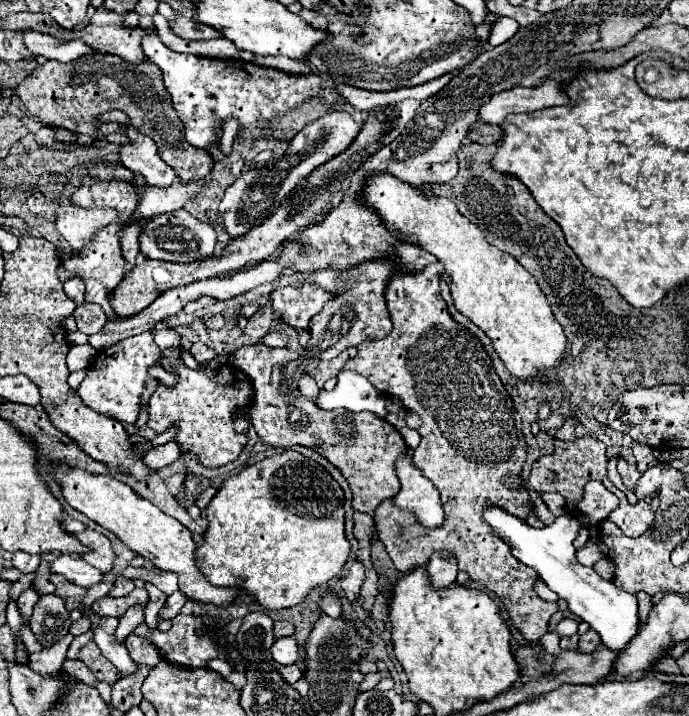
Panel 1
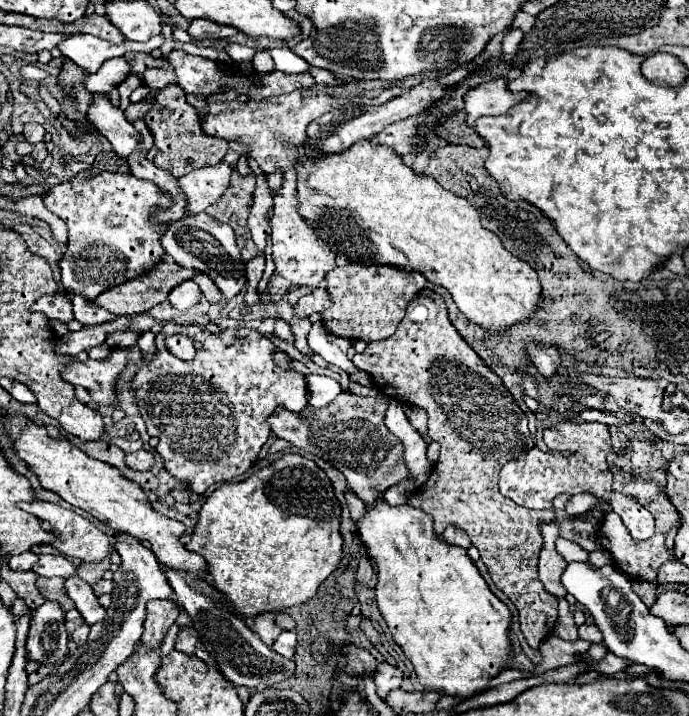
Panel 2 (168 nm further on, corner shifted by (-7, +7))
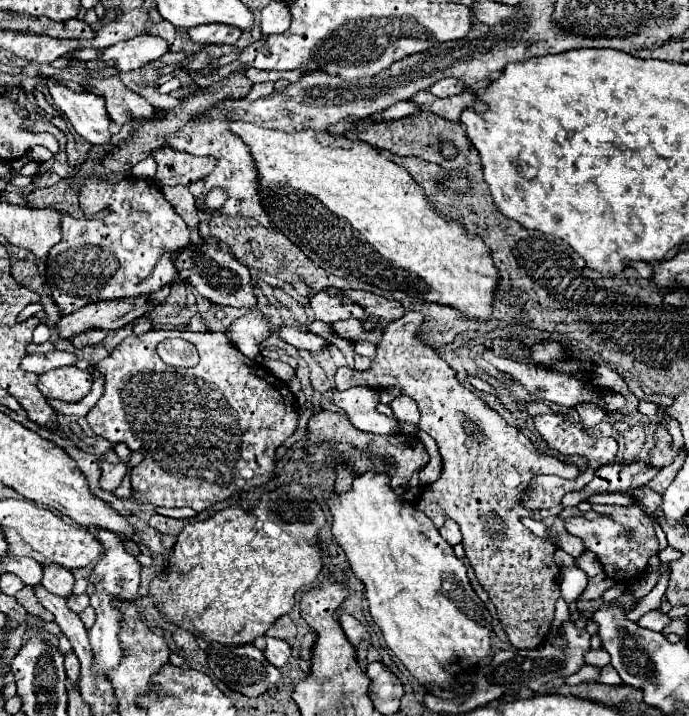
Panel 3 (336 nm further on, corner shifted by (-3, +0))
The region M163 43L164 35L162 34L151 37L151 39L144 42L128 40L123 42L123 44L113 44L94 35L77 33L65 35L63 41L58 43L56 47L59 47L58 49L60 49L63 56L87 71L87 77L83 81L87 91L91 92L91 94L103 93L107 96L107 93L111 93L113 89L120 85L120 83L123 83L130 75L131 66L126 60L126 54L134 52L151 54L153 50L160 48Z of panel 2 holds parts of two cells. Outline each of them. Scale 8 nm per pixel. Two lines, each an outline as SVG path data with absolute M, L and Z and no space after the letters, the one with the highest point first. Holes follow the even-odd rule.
M77 33L65 35L63 41L58 43L63 56L73 63L83 67L87 74L97 72L107 60L126 56L126 54L140 52L151 54L164 43L164 35L159 34L151 37L148 41L135 42L125 41L123 44L113 44L94 35Z
M126 56L107 60L97 72L87 74L83 85L91 94L103 93L107 96L129 77L130 69Z

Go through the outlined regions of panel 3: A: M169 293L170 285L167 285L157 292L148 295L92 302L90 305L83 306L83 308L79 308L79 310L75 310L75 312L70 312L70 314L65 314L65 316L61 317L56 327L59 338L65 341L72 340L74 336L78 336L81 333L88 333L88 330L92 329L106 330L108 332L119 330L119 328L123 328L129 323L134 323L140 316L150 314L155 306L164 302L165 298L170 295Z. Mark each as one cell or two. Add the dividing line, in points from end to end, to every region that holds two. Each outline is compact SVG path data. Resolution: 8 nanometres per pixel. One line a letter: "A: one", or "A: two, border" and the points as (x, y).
A: one

